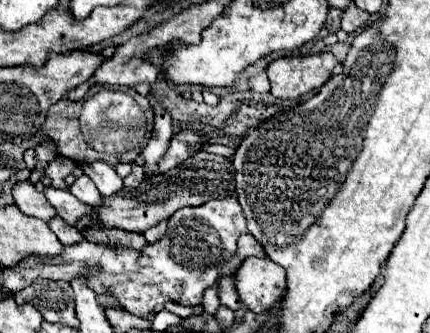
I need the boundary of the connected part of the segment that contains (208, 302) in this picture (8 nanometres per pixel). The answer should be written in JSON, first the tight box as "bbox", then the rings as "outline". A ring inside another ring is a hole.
{"bbox":[202,281,220,315],"outline":[[[216,281],[216,285],[208,287],[208,291],[204,293],[202,307],[204,307],[204,313],[208,313],[208,315],[214,315],[216,309],[220,307],[220,299],[218,299],[218,281]]]}

